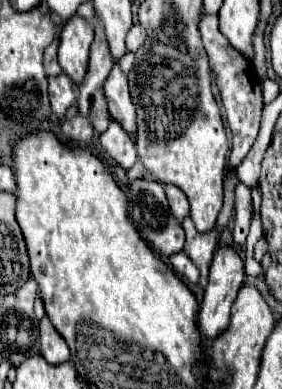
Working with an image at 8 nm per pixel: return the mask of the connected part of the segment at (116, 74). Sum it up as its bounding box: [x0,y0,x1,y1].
[103,59,135,137]

